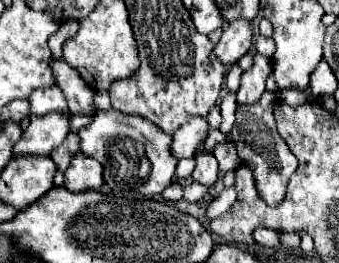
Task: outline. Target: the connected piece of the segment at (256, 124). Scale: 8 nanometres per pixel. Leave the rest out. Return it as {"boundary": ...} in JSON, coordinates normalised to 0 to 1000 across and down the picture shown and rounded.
{"boundary":[[[782,346],[776,369],[752,399],[699,407],[699,452],[693,452],[693,475],[676,506],[676,536],[687,536],[705,612],[746,650],[746,681],[752,681],[752,711],[764,726],[764,749],[794,787],[817,787],[823,772],[835,772],[853,673],[876,643],[870,589],[853,574],[853,559],[835,544],[835,529],[811,498],[805,407],[811,407],[811,361],[794,346]]]}

